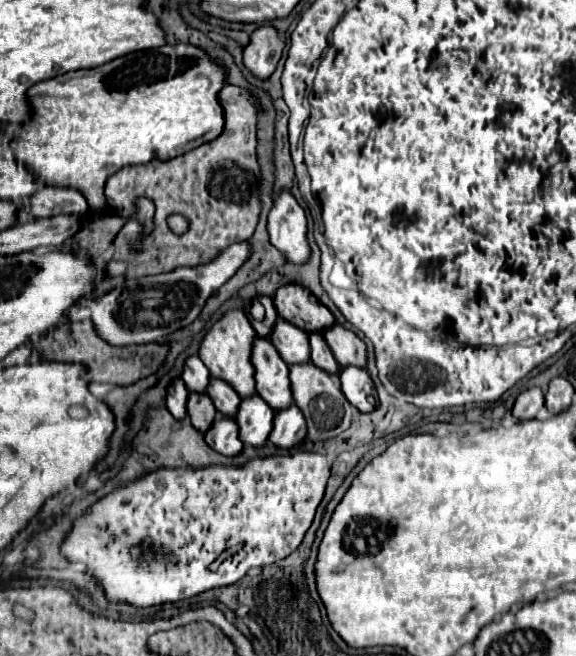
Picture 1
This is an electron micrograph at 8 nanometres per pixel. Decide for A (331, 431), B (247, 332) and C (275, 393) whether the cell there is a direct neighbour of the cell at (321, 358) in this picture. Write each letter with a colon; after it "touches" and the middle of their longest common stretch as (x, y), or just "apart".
A: touches (322, 368)
B: apart
C: apart

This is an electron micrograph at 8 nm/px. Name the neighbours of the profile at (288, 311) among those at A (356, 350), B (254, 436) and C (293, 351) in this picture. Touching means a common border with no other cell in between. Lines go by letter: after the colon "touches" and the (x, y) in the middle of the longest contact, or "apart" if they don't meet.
A: touches (327, 327)
B: apart
C: touches (294, 325)

